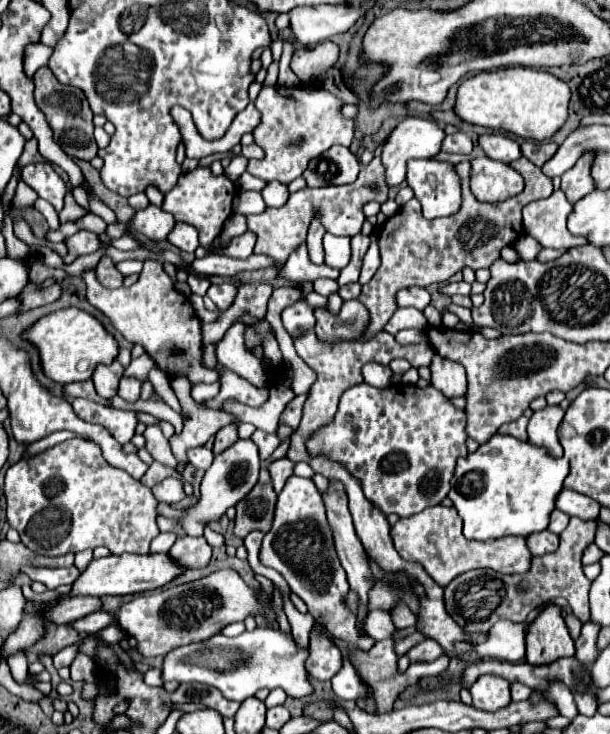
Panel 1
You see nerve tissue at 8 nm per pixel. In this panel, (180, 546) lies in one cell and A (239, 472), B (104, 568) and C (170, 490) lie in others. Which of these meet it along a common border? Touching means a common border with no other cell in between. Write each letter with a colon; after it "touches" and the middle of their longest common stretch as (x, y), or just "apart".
A: touches (194, 535)
B: touches (175, 562)
C: apart

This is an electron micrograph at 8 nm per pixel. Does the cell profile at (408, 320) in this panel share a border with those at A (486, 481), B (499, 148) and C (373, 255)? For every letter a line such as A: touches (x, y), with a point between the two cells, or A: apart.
A: apart
B: apart
C: apart

